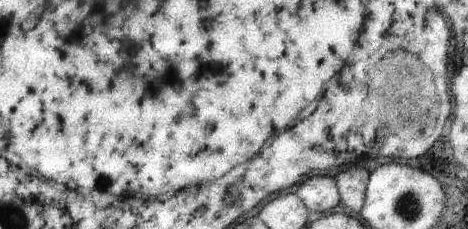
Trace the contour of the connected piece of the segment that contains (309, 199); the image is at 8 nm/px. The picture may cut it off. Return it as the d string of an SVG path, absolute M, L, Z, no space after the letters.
M313 177L297 193L311 211L327 213L339 205L339 192L335 177Z

